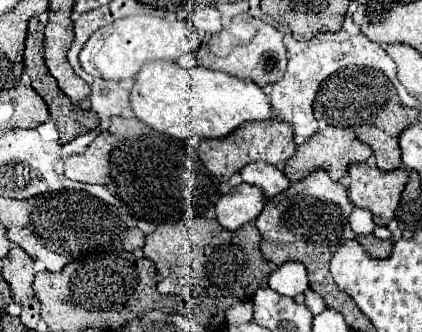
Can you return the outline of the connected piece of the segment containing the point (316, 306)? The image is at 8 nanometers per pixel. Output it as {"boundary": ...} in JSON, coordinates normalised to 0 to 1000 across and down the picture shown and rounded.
{"boundary":[[[723,883],[723,925],[742,949],[751,949],[751,943],[761,943],[770,931],[770,913],[765,913],[765,901],[761,901],[756,883]]]}

